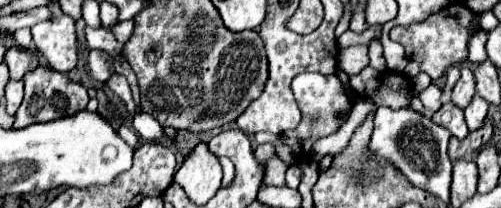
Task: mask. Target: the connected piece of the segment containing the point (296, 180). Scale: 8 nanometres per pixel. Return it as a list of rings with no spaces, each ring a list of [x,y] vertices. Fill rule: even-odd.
[[[298,165],[290,166],[286,171],[286,186],[297,189],[301,182],[302,171]]]

